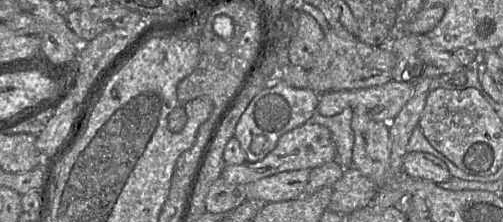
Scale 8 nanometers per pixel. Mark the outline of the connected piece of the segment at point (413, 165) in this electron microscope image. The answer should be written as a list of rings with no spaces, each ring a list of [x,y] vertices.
[[[407,152],[403,158],[403,169],[411,177],[434,183],[444,182],[452,177],[444,161],[426,152]]]

